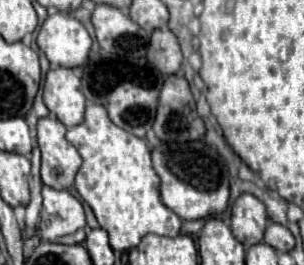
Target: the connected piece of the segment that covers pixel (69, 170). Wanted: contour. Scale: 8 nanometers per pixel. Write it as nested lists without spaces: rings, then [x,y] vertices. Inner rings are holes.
[[[47,116],[37,122],[41,180],[55,190],[69,188],[81,166],[81,156],[77,148],[65,140],[65,132],[65,126],[55,116]]]

